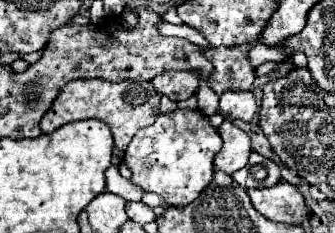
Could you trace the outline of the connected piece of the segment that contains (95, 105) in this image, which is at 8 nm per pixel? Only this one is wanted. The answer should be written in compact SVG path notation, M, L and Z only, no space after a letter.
M76 80L76 82L68 82L58 98L52 102L50 110L42 116L40 128L44 134L54 132L56 128L68 124L68 122L76 122L76 120L86 120L86 118L98 118L104 120L114 136L114 146L118 150L126 150L126 146L130 144L132 136L144 128L150 126L156 118L156 114L160 104L160 94L154 90L154 86L150 82L134 82L134 80L122 80L122 82L106 82L106 80Z

